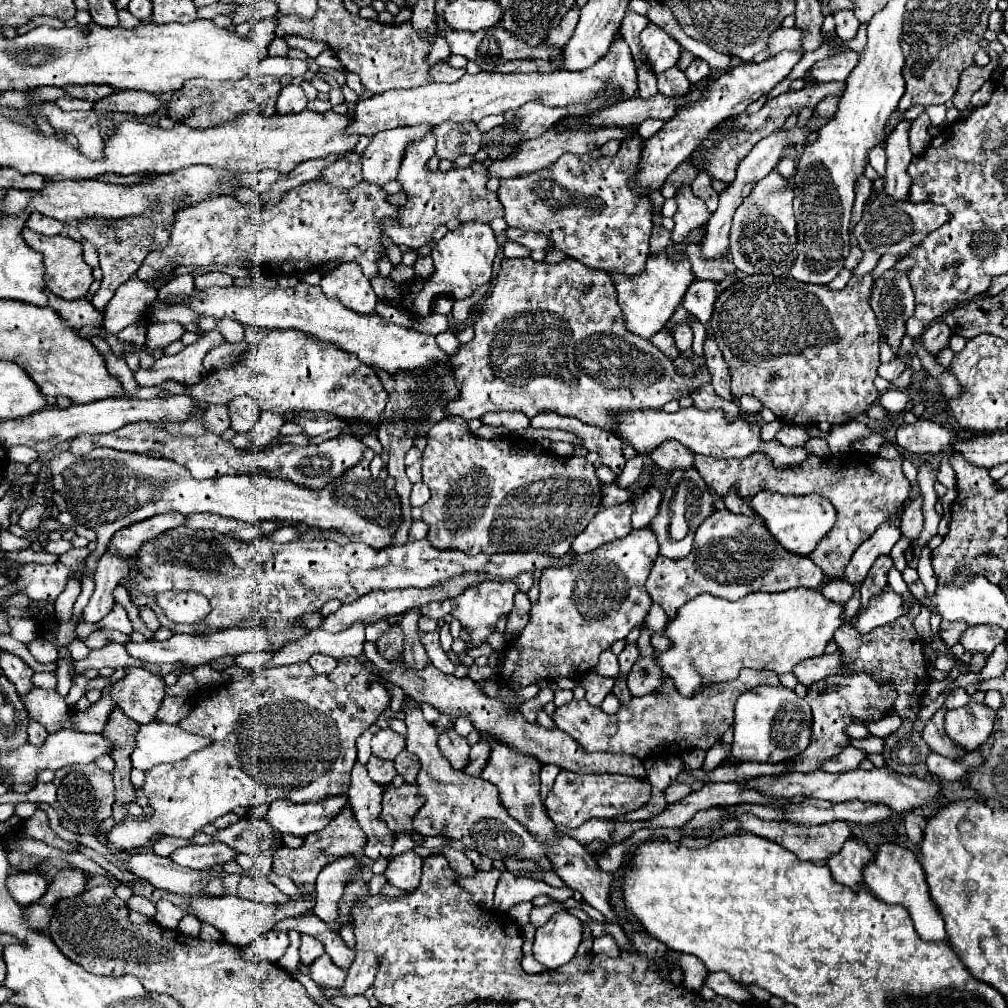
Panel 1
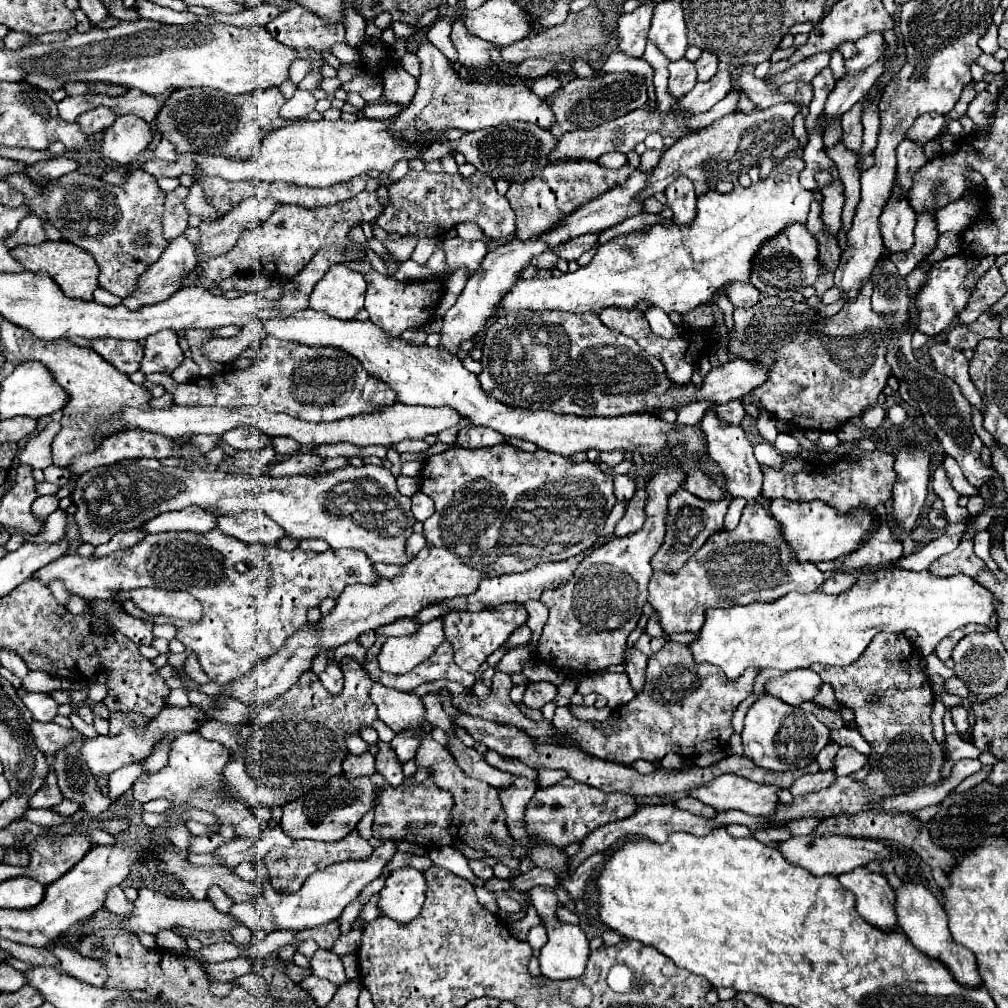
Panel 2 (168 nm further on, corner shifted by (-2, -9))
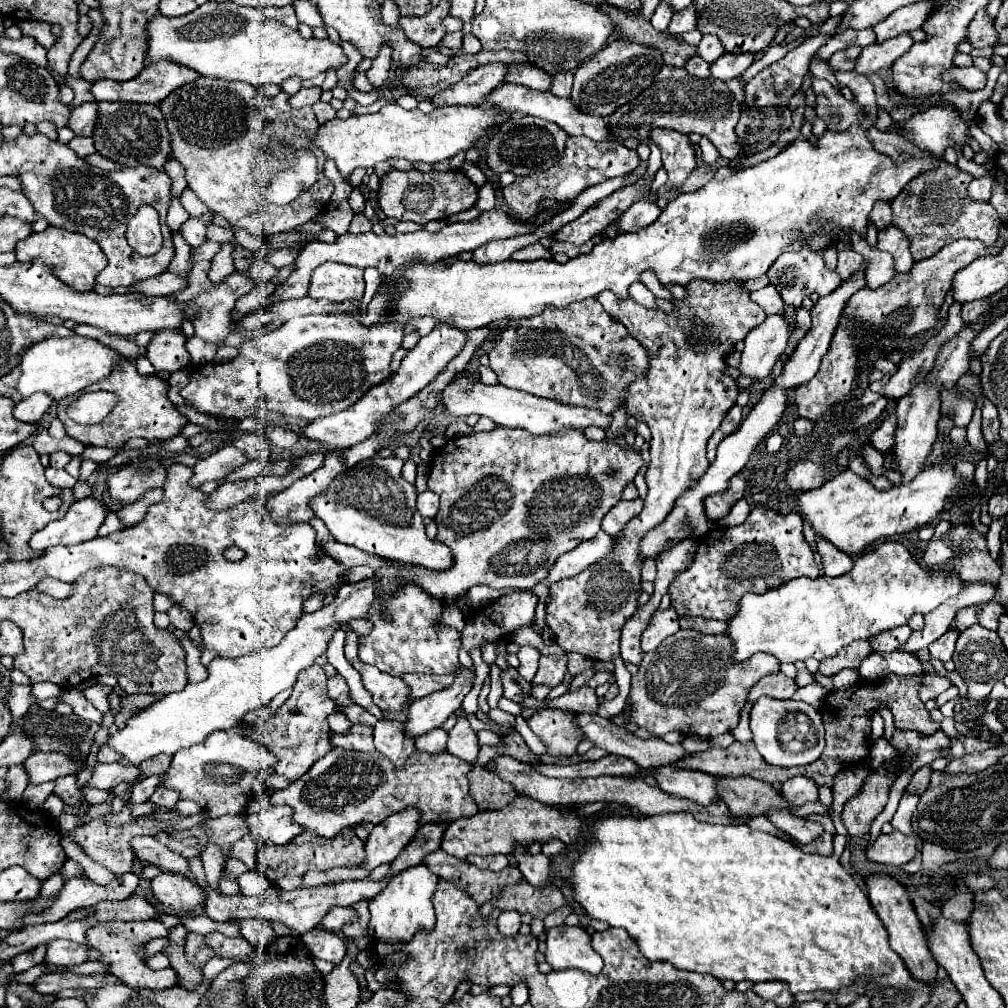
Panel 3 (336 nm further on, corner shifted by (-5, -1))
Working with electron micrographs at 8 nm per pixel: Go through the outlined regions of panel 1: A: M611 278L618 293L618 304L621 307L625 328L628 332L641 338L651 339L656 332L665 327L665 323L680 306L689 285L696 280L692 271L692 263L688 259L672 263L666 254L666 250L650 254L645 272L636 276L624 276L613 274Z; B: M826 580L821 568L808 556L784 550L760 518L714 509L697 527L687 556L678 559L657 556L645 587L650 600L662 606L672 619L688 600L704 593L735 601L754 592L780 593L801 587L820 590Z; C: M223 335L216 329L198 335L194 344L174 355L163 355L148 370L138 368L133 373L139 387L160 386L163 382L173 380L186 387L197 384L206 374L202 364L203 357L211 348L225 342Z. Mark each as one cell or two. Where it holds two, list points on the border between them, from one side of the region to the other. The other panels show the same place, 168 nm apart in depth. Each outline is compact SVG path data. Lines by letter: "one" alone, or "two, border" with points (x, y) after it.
A: one
B: one
C: one

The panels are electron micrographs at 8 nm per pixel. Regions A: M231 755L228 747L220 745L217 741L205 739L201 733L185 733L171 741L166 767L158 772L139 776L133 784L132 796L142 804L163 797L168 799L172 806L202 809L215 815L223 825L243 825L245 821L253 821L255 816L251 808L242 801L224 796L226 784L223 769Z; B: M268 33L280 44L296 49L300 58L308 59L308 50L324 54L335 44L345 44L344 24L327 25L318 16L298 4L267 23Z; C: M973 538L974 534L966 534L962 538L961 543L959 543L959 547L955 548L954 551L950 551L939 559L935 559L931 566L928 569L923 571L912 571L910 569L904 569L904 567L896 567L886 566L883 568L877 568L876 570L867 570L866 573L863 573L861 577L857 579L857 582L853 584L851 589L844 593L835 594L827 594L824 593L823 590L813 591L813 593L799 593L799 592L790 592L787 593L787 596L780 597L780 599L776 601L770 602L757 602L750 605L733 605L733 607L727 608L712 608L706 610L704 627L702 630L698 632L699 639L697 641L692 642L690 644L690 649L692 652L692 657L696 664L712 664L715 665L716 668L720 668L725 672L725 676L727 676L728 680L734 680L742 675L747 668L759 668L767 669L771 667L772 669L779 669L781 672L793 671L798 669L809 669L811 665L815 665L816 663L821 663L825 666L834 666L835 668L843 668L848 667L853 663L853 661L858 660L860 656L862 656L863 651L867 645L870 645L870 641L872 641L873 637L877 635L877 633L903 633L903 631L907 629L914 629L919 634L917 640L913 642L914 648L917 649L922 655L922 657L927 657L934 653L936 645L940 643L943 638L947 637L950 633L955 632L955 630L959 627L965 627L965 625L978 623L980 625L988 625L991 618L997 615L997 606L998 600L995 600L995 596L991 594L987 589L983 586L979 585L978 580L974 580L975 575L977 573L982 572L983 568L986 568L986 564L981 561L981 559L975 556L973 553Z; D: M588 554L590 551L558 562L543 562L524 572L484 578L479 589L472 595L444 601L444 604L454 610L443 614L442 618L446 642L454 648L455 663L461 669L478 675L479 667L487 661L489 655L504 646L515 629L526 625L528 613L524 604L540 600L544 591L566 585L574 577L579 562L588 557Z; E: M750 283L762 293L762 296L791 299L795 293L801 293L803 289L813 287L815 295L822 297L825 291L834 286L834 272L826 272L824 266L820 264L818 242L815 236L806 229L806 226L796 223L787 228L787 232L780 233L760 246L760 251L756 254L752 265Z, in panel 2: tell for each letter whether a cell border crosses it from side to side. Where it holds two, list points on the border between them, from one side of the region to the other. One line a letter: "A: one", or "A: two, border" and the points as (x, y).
A: one
B: one
C: two, border (927, 569), (940, 576), (961, 573), (973, 578)
D: two, border (523, 604), (510, 602), (473, 611), (454, 610)
E: one

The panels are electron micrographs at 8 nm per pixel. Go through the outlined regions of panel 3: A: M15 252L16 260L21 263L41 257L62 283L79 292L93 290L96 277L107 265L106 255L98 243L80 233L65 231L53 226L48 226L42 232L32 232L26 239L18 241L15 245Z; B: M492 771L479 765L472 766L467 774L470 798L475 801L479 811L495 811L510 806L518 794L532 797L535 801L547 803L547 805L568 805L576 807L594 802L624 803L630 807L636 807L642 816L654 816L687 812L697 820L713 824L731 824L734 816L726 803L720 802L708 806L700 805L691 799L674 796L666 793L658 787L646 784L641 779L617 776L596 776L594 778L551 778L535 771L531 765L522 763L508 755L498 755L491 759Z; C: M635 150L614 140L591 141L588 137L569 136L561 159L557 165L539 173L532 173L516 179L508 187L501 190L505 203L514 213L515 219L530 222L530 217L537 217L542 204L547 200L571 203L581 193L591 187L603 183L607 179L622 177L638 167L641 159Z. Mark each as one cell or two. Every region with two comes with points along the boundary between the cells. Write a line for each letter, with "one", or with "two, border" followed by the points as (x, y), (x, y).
A: one
B: two, border (492, 770), (497, 776), (508, 782), (518, 793)
C: one

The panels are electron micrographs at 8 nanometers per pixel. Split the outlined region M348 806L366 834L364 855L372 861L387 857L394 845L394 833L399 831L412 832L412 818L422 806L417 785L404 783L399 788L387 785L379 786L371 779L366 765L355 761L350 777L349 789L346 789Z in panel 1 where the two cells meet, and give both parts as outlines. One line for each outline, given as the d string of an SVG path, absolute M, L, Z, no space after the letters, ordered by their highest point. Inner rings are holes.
M355 761L350 777L349 789L346 789L346 796L348 806L350 806L350 809L353 809L353 815L358 820L362 831L366 834L367 840L364 846L364 855L372 861L390 855L395 840L394 832L389 830L389 827L381 818L383 789L384 787L379 786L371 779L366 765Z
M404 783L399 788L387 785L383 789L381 818L391 832L407 831L411 833L412 818L420 806L422 806L422 799L419 796L416 784Z

